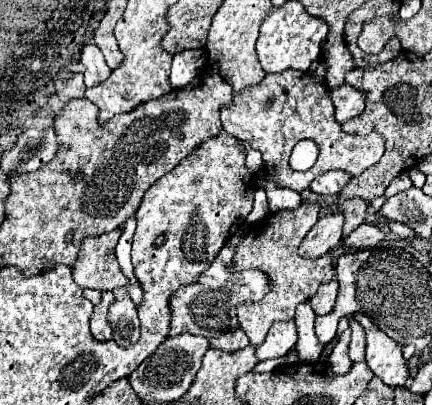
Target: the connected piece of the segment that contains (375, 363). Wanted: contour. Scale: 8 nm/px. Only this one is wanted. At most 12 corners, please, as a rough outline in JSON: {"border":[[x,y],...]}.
{"border":[[366,315],[366,363],[388,387],[406,383],[402,347]]}

